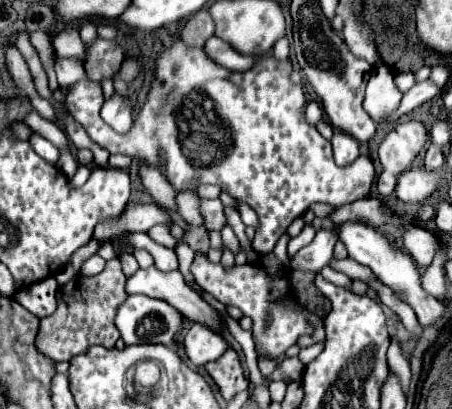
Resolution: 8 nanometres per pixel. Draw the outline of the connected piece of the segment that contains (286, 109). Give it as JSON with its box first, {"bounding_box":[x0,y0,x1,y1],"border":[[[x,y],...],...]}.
{"bounding_box":[55,37,375,255],"border":[[[177,37],[167,51],[157,55],[147,99],[133,127],[121,135],[107,127],[101,119],[101,85],[87,77],[83,63],[79,59],[63,57],[55,61],[59,87],[67,89],[65,105],[73,119],[85,127],[95,143],[105,147],[109,153],[131,155],[153,167],[159,167],[161,153],[165,153],[165,173],[177,191],[195,191],[199,185],[211,183],[223,187],[237,201],[247,203],[259,215],[261,223],[253,239],[253,249],[259,255],[271,253],[289,223],[301,217],[311,203],[329,203],[339,207],[357,199],[365,199],[375,177],[373,163],[367,155],[359,155],[355,163],[345,167],[335,165],[331,143],[315,127],[311,127],[301,113],[305,105],[305,93],[291,81],[291,71],[291,61],[279,61],[275,57],[261,57],[249,71],[227,71],[211,61],[203,49],[191,49],[181,37]]]}

